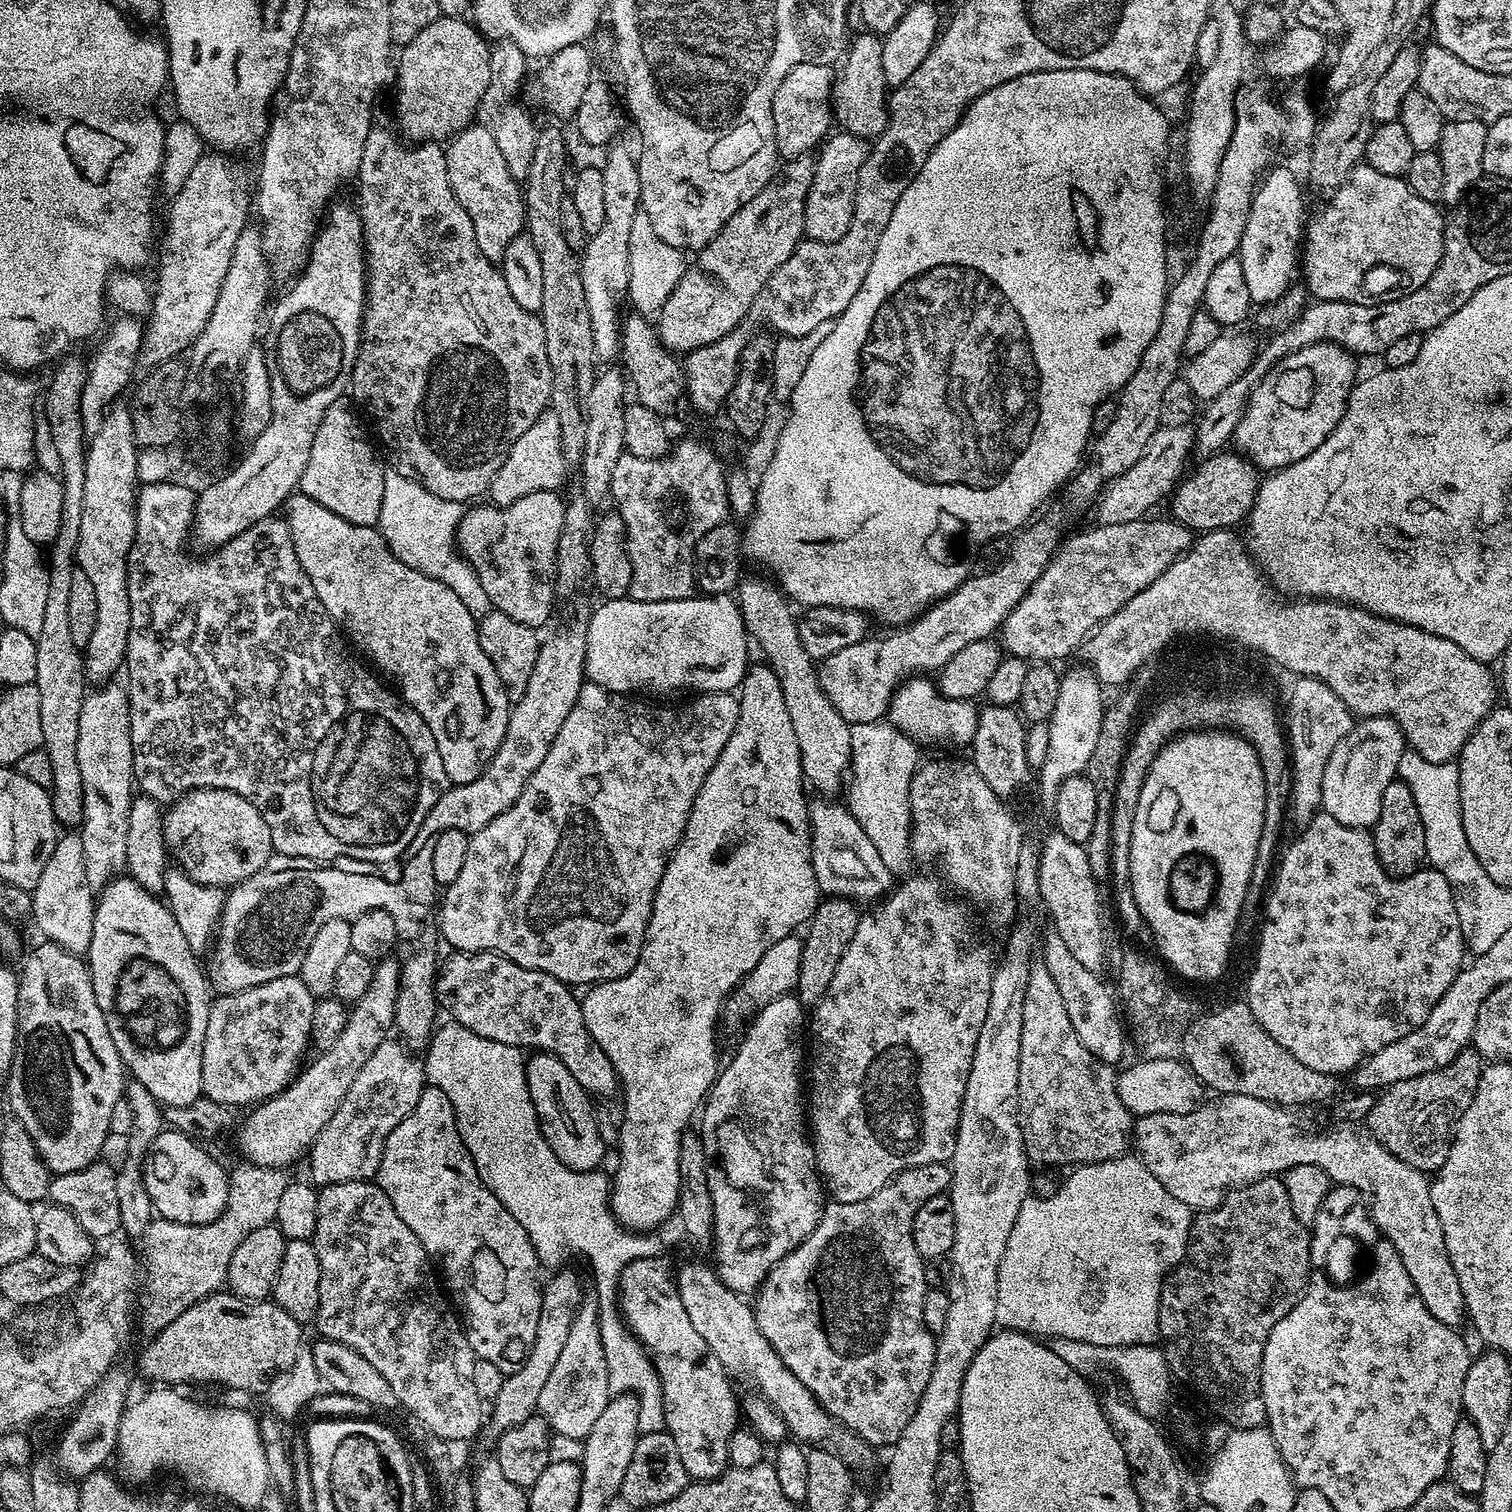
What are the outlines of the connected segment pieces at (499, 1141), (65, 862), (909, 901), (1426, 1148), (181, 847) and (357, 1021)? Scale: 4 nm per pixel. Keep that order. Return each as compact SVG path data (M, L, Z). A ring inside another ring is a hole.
M447 1022L448 1024L441 1023L439 1027L433 1031L432 1039L429 1040L428 1046L426 1049L426 1055L423 1057L424 1062L424 1075L426 1077L427 1083L431 1085L431 1087L437 1088L438 1090L442 1090L442 1094L446 1094L446 1098L450 1098L450 1106L454 1106L454 1118L456 1119L456 1125L458 1126L458 1134L462 1138L462 1142L466 1146L466 1150L470 1154L470 1158L474 1162L474 1166L478 1170L478 1174L482 1178L482 1182L484 1185L492 1191L494 1194L494 1198L498 1198L498 1202L502 1202L502 1206L506 1206L506 1210L510 1210L510 1214L514 1214L514 1218L518 1218L518 1226L522 1226L522 1230L526 1230L526 1234L530 1238L530 1242L534 1246L534 1250L536 1251L536 1258L537 1261L541 1265L544 1264L556 1264L559 1262L560 1259L564 1256L564 1251L567 1248L573 1248L576 1252L585 1252L588 1255L588 1264L592 1267L592 1284L596 1287L596 1301L594 1301L594 1307L599 1315L600 1318L600 1333L602 1334L602 1350L606 1350L606 1374L608 1375L608 1391L612 1394L619 1394L621 1392L631 1392L635 1394L638 1398L638 1426L640 1427L641 1433L645 1432L662 1432L665 1431L664 1426L664 1395L662 1394L662 1390L660 1389L660 1375L656 1372L656 1366L652 1362L651 1356L648 1355L645 1347L643 1344L640 1343L639 1340L636 1339L635 1336L632 1335L631 1328L628 1327L628 1324L624 1321L624 1315L620 1312L620 1275L622 1274L622 1270L624 1267L629 1264L630 1262L634 1262L635 1260L650 1260L656 1257L659 1257L659 1252L664 1248L664 1240L659 1235L661 1234L659 1231L653 1230L650 1232L630 1232L620 1227L619 1222L616 1220L615 1216L612 1215L612 1209L610 1207L610 1180L609 1177L606 1175L603 1176L603 1171L597 1170L594 1172L575 1172L574 1170L570 1170L570 1166L566 1166L562 1162L558 1162L558 1158L554 1154L554 1150L550 1150L550 1146L546 1142L546 1138L542 1134L542 1130L540 1129L540 1123L538 1122L538 1118L536 1117L536 1111L534 1110L534 1102L530 1102L530 1090L526 1086L526 1070L524 1069L526 1063L526 1056L523 1051L519 1048L515 1048L514 1046L506 1046L502 1042L490 1042L490 1038L482 1038L481 1036L476 1036L470 1030L466 1030L466 1026L462 1026L461 1024L455 1022Z
M68 830L57 839L54 846L54 854L42 866L42 878L38 878L38 886L31 889L32 915L31 923L36 923L36 928L41 932L43 939L49 944L57 944L62 950L70 954L83 957L90 946L90 937L94 932L94 910L97 899L94 890L86 882L86 862L82 858L82 838L79 831Z
M912 874L907 878L901 879L899 883L873 907L877 907L873 912L865 911L863 915L861 915L860 921L858 922L858 930L854 930L854 938L850 938L850 946L846 946L846 954L842 954L842 962L838 962L838 970L834 970L834 979L830 981L830 990L826 990L822 1002L815 1005L813 1012L816 1013L814 1013L813 1016L811 1013L810 1016L810 1068L812 1064L810 1139L812 1148L816 1151L816 1166L823 1187L826 1189L827 1195L837 1204L841 1204L842 1202L862 1202L866 1198L870 1198L870 1194L878 1194L878 1190L882 1190L882 1186L886 1186L890 1183L900 1172L905 1172L918 1166L926 1166L927 1164L948 1164L949 1161L951 1161L952 1155L954 1154L954 1146L956 1145L956 1135L958 1134L962 1098L966 1094L966 1082L970 1074L970 1066L974 1062L974 1046L978 1046L978 1030L982 1030L982 1021L986 1018L986 1006L990 1006L990 986L992 985L994 959L992 960L991 952L984 945L975 944L975 942L972 941L972 924L968 921L967 910L963 908L965 905L961 903L959 899L956 899L957 901L951 900L951 898L948 897L948 895L950 895L949 889L945 887L935 875L932 875L933 877L916 875L917 874Z
M1469 1046L1450 1062L1450 1066L1442 1066L1430 1074L1418 1074L1418 1078L1406 1078L1406 1082L1394 1082L1389 1088L1379 1093L1373 1108L1366 1119L1366 1128L1370 1135L1390 1154L1402 1158L1410 1166L1414 1166L1419 1172L1435 1174L1440 1171L1446 1162L1448 1151L1452 1145L1452 1133L1456 1131L1456 1123L1462 1118L1466 1106L1474 1098L1478 1090L1478 1078L1482 1067L1482 1057L1475 1048Z
M195 788L179 800L172 801L164 813L164 845L180 871L185 872L194 882L225 890L241 884L252 874L258 874L258 870L275 853L270 826L261 812L250 802L246 802L242 794L234 794L221 788Z
M396 958L379 961L366 994L351 1005L345 1029L334 1044L321 1051L317 1060L309 1068L307 1065L277 1096L271 1096L249 1111L238 1130L238 1148L247 1163L287 1169L288 1164L294 1163L300 1155L301 1159L311 1149L326 1122L334 1118L334 1110L342 1106L342 1098L346 1098L346 1090L350 1090L354 1078L358 1078L358 1070L366 1066L370 1054L374 1054L393 1031L400 1004L400 965L401 961Z

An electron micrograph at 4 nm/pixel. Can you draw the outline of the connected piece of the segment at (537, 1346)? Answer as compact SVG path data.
M560 1272L546 1280L542 1288L542 1310L538 1318L538 1334L534 1334L534 1346L524 1365L517 1372L505 1375L502 1390L498 1390L498 1394L490 1401L490 1424L496 1430L513 1428L526 1422L526 1418L537 1415L542 1386L546 1386L546 1378L550 1378L550 1373L554 1371L562 1354L562 1345L570 1336L570 1326L582 1306L580 1295L583 1292L580 1276L576 1272Z

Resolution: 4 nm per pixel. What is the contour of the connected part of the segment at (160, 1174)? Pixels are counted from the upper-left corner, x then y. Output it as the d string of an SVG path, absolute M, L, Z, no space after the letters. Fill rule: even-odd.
M161 1130L154 1138L148 1155L142 1161L144 1186L150 1196L155 1215L161 1220L173 1220L179 1224L209 1224L222 1214L228 1197L228 1172L210 1153L203 1143L191 1140L186 1134Z

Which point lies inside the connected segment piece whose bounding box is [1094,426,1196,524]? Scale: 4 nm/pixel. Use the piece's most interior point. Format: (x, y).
(1128, 498)

